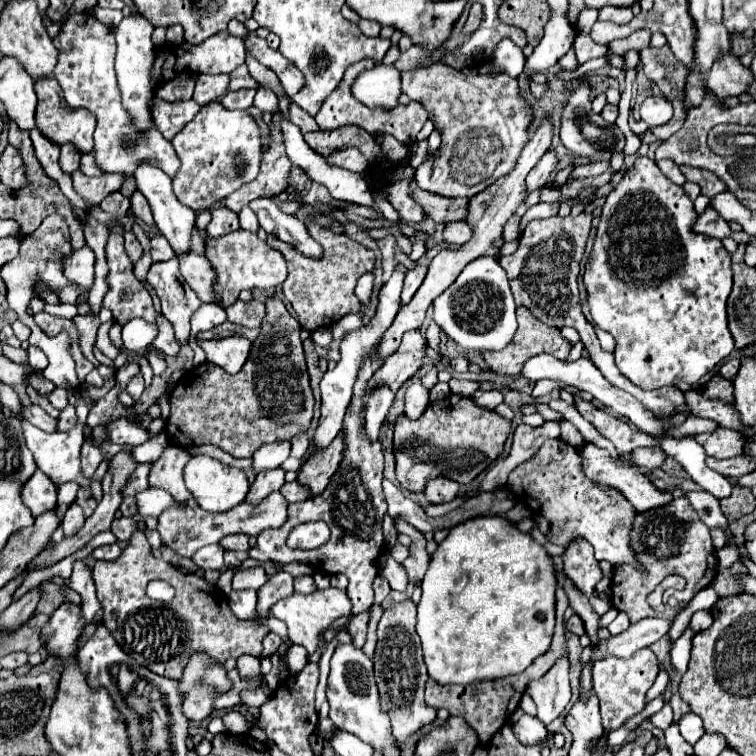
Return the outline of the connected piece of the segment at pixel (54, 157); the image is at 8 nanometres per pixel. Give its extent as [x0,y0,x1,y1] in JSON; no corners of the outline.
[30,128,92,210]

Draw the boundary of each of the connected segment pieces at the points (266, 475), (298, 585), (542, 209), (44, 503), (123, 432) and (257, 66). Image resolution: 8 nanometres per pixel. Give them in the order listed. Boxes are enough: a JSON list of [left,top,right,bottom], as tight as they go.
[[244,468,286,504],[294,574,316,594],[517,202,558,242],[20,470,56,516],[104,418,148,446],[246,52,290,121]]

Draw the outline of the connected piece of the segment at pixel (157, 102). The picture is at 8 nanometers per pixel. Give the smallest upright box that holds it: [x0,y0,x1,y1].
[152,98,200,140]

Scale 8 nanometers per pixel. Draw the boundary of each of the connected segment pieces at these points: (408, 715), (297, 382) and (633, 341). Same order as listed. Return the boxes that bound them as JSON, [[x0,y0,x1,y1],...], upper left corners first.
[[374,600,436,742],[166,310,314,458],[584,156,734,390]]

